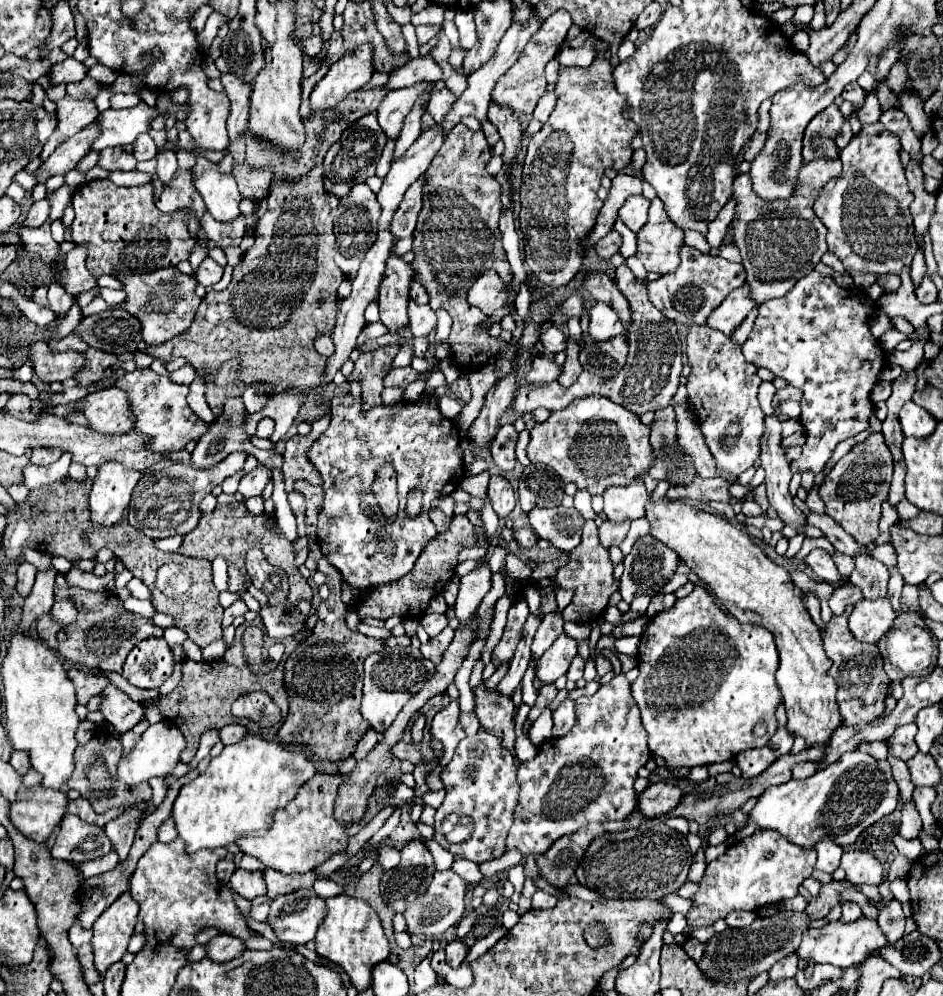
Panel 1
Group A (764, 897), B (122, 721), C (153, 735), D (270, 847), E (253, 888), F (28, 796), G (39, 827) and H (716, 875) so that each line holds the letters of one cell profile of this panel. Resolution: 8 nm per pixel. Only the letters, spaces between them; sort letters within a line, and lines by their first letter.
A H
B
C
D
E
F G

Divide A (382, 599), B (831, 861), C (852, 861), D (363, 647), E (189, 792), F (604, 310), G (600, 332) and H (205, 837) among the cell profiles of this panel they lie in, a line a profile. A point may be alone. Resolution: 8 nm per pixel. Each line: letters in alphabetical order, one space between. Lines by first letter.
A
B
C
D
E H
F G

